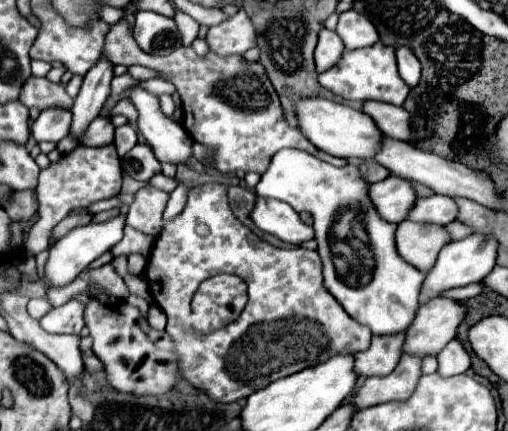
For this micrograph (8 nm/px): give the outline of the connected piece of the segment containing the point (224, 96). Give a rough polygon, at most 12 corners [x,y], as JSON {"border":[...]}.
{"border":[[126,17],[104,55],[174,83],[186,131],[222,173],[268,169],[282,147],[334,167],[288,125],[260,63],[178,47],[148,55]]}

